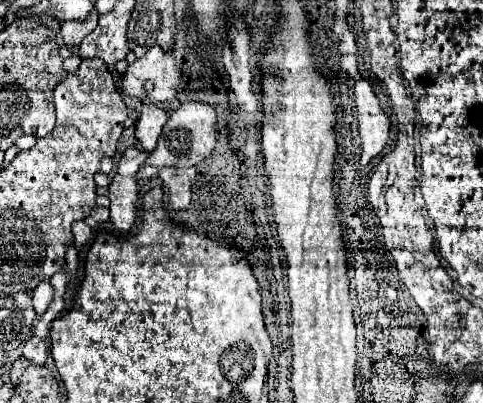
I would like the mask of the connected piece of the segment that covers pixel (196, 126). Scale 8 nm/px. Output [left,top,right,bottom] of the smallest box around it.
[145,102,215,168]

